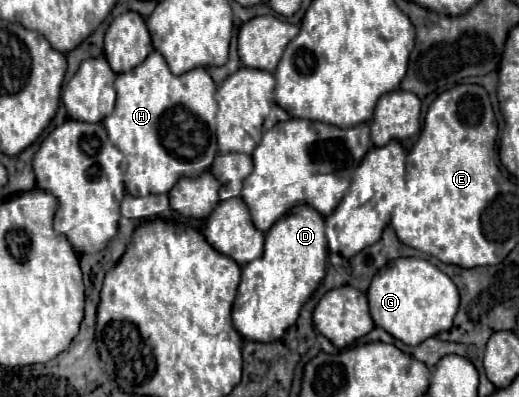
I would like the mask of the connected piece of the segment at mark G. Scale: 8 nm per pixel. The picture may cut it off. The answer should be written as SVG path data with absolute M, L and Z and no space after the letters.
M398 257L390 261L368 287L370 317L376 327L382 327L392 337L406 345L418 345L428 337L438 335L452 327L460 297L452 279L430 261L418 257Z

